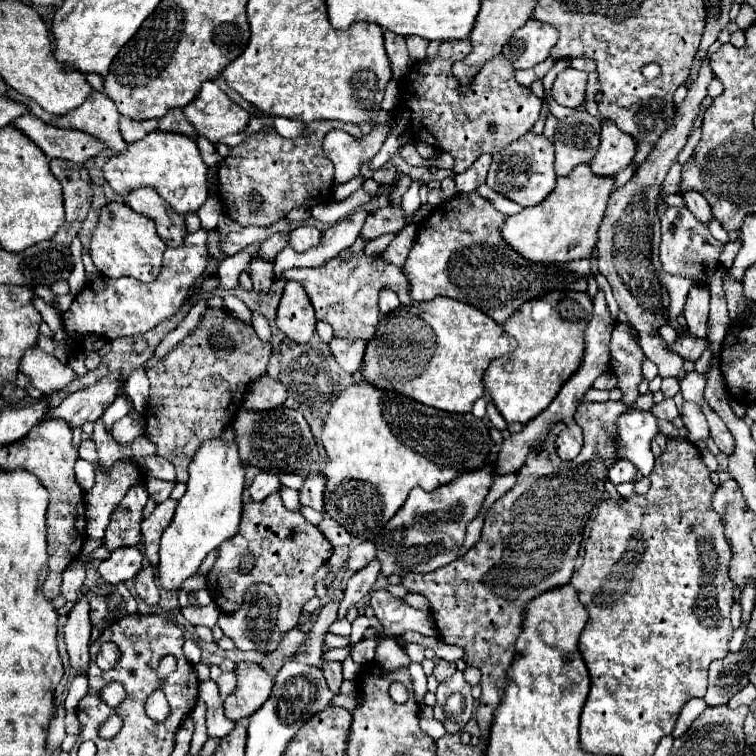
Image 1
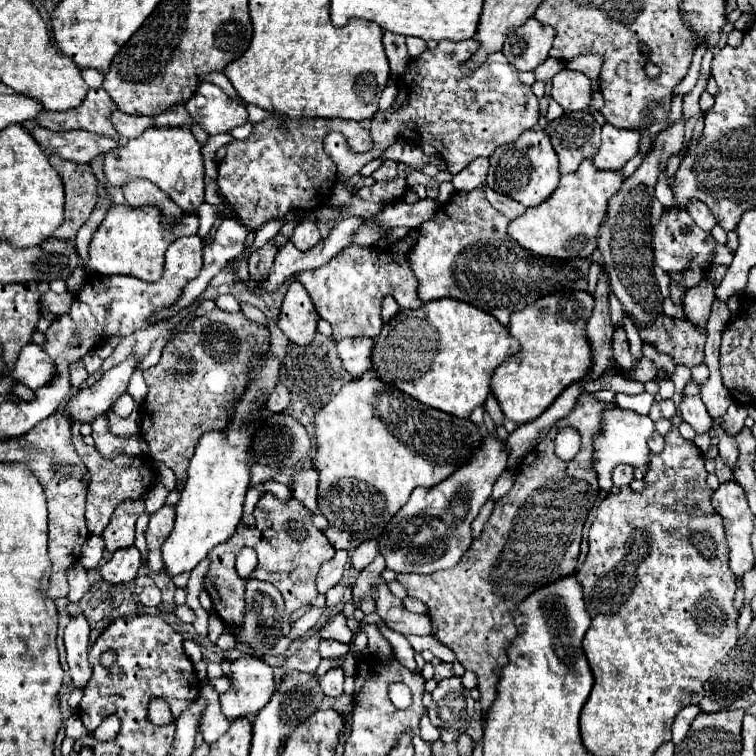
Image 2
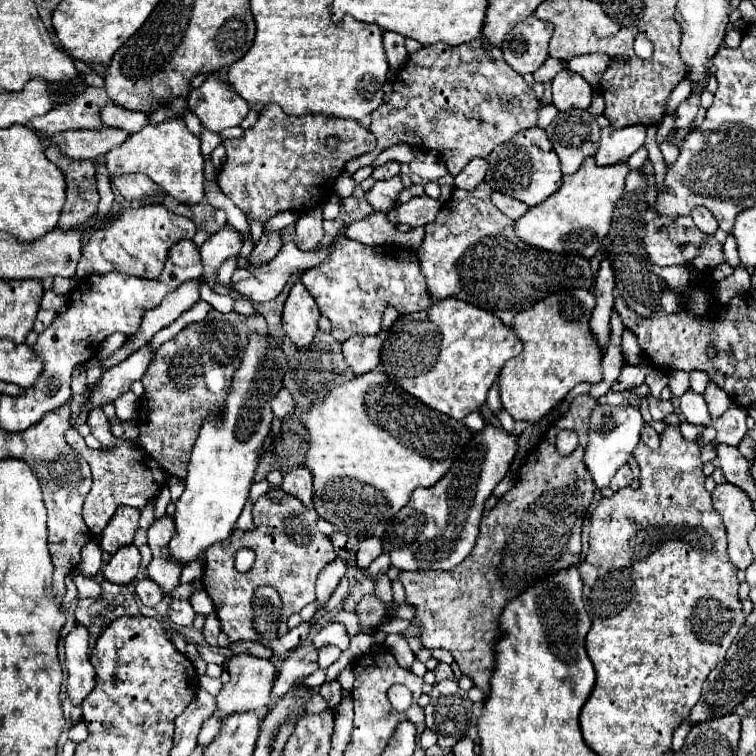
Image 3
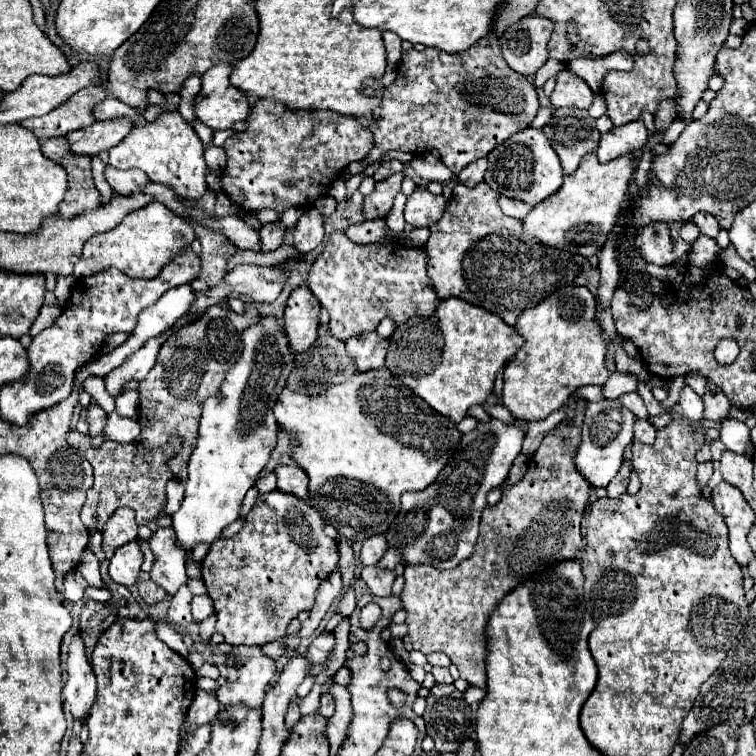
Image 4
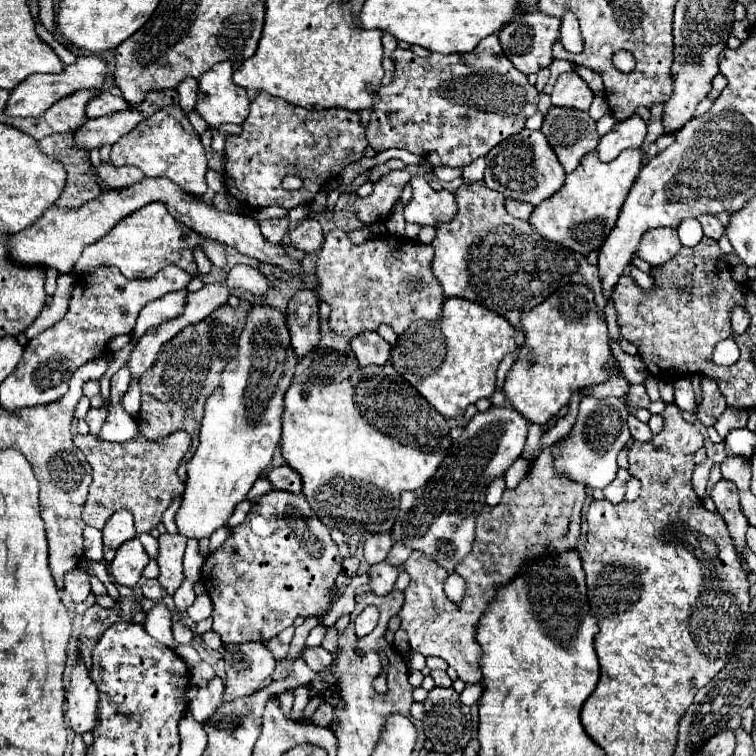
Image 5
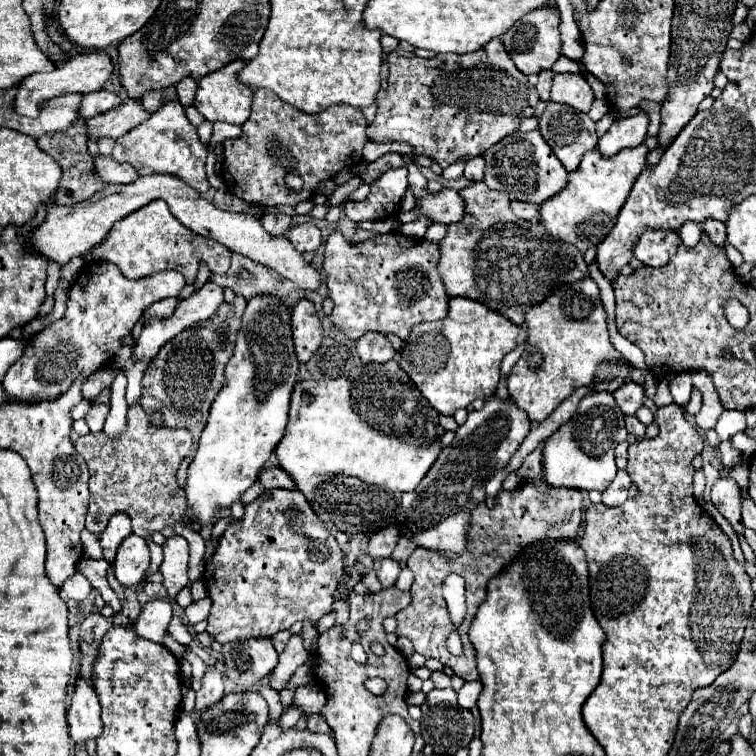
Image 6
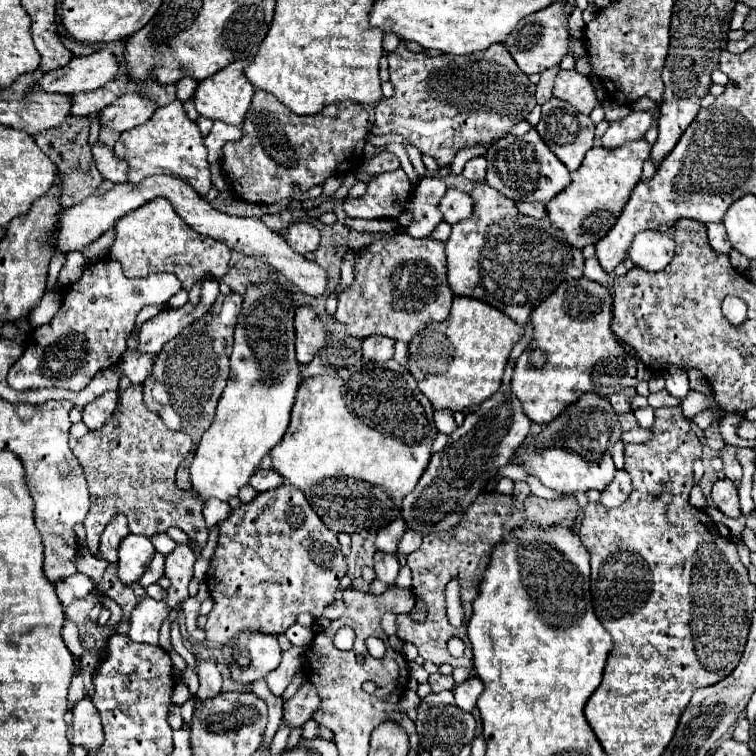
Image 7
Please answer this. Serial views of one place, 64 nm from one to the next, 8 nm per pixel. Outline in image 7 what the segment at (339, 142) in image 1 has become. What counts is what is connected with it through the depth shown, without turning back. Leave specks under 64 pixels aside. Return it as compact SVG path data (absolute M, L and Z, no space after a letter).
M400 40L396 52L388 54L394 96L376 104L372 134L402 134L422 154L448 166L458 150L498 140L514 124L526 120L536 106L534 84L516 66L504 44L492 44L484 52L468 56L414 54Z

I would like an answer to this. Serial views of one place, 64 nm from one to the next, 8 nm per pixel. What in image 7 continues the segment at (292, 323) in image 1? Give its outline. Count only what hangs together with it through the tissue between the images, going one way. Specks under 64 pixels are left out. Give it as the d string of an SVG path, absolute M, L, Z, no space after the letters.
M300 306L296 310L296 358L300 364L312 362L314 354L324 346L326 328L314 308Z

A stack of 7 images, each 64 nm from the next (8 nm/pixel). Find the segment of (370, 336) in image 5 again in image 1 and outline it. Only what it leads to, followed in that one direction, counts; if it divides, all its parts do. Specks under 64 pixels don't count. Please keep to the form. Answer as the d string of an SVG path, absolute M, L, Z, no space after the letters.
M332 338L330 348L332 348L332 354L334 354L336 362L348 374L356 374L360 370L362 358L364 358L364 350L366 350L366 342L364 340L340 340L340 338Z

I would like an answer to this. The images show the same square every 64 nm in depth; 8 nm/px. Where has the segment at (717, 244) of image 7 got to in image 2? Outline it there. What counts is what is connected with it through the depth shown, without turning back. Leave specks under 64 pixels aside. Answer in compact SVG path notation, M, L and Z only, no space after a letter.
M692 202L692 204L688 204L688 214L706 232L710 232L716 226L716 218L712 216L710 208L704 202Z

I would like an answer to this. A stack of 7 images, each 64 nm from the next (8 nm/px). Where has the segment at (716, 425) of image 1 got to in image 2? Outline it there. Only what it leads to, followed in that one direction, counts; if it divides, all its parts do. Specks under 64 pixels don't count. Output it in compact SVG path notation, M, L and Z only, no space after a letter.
M714 426L712 434L720 438L720 442L718 442L718 456L724 460L728 470L734 472L736 466L738 466L738 444L736 444L736 440L730 438L720 426Z

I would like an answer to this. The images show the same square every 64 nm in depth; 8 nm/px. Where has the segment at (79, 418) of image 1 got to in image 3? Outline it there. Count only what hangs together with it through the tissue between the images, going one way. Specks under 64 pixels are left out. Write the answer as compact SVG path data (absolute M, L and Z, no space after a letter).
M152 344L142 346L138 352L128 356L120 366L106 370L102 374L100 384L90 392L90 398L86 400L88 410L116 400L120 394L130 390L130 384L134 380L142 380L142 374L146 372L146 368L152 362L152 354L154 354Z

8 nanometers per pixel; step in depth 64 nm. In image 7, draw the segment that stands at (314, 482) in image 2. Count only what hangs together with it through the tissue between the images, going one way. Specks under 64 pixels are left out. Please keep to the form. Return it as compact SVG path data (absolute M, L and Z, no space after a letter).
M256 470L256 474L248 482L256 492L266 492L276 486L284 484L284 478L280 474L274 474L274 470Z

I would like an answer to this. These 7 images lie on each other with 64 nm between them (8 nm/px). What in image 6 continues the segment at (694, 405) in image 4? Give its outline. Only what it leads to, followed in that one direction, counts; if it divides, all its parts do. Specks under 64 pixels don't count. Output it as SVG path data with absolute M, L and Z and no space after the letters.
M680 374L680 376L674 376L674 378L668 382L668 386L670 386L670 394L672 394L674 402L684 408L684 406L688 404L688 400L690 400L692 380L690 380L686 374Z

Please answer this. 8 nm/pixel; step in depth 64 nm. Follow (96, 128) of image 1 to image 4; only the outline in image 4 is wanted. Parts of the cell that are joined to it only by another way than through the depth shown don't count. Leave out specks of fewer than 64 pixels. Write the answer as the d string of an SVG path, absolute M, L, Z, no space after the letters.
M86 86L78 90L68 102L62 102L58 108L40 118L28 118L28 122L20 122L20 126L34 132L38 140L48 140L54 136L66 136L78 128L86 128L94 122L92 108L102 102L106 96L104 86Z

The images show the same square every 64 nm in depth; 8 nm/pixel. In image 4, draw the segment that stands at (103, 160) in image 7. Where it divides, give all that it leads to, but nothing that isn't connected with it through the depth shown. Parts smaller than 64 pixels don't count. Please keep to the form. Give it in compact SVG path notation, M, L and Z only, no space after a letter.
M106 166L104 176L106 176L108 184L112 186L112 190L122 194L122 196L124 194L128 196L134 190L138 190L138 188L142 188L142 186L146 186L150 182L146 178L146 174L142 170L136 170L136 168L132 168L132 170L116 170L112 166Z

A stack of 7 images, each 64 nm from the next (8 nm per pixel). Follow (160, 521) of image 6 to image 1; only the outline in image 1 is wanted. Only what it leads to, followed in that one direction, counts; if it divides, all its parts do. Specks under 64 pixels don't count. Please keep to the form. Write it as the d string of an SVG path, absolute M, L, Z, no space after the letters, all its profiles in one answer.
M82 440L80 444L80 458L90 462L96 470L96 482L94 486L86 492L86 534L94 540L102 540L104 538L104 530L110 522L110 514L114 512L114 508L120 504L120 500L124 498L124 494L136 486L136 482L144 482L144 472L140 472L140 468L128 460L118 460L114 462L108 470L104 470L100 466L100 460L98 460L98 454L96 454L96 448L94 448L94 442L92 440Z

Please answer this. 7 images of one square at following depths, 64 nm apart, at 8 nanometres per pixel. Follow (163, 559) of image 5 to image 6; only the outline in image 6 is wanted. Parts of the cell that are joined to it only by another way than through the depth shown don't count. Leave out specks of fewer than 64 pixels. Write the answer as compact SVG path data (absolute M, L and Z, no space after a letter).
M172 536L164 544L164 564L160 568L168 596L174 600L176 594L188 586L188 542L182 536Z

